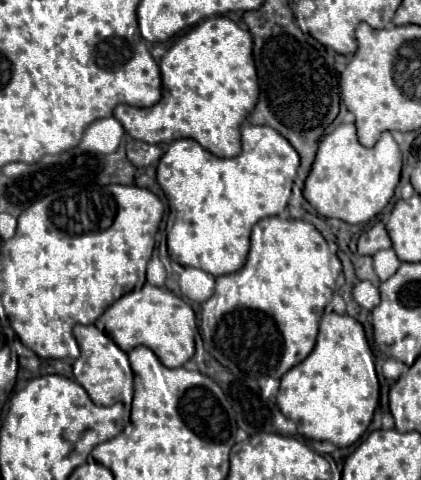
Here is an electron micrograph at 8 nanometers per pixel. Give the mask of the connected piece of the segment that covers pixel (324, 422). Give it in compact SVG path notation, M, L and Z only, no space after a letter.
M326 312L320 320L318 340L310 356L280 378L278 408L298 424L298 434L310 440L328 440L344 448L358 442L370 426L379 392L375 357L362 324L348 314Z

